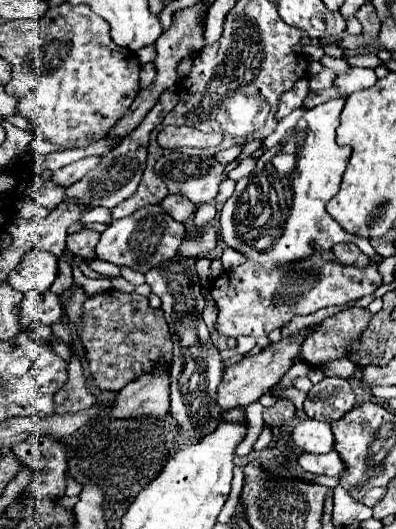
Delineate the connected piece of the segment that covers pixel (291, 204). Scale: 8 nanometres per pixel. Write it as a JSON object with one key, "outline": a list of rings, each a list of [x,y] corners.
{"outline":[[[352,66],[348,72],[336,74],[334,88],[338,88],[338,98],[306,110],[296,124],[296,130],[304,132],[304,140],[300,142],[296,152],[296,170],[284,176],[280,176],[274,170],[270,160],[282,150],[282,142],[266,150],[262,158],[256,162],[256,168],[236,182],[234,194],[224,202],[220,212],[220,234],[230,248],[242,252],[246,258],[254,262],[276,264],[290,264],[314,252],[330,250],[336,242],[352,242],[366,256],[378,254],[368,240],[360,236],[348,236],[348,232],[344,232],[340,224],[336,224],[334,218],[326,212],[326,204],[340,190],[342,174],[352,152],[348,146],[336,144],[336,128],[340,122],[344,100],[352,92],[370,88],[374,82],[376,74],[368,68]]]}

